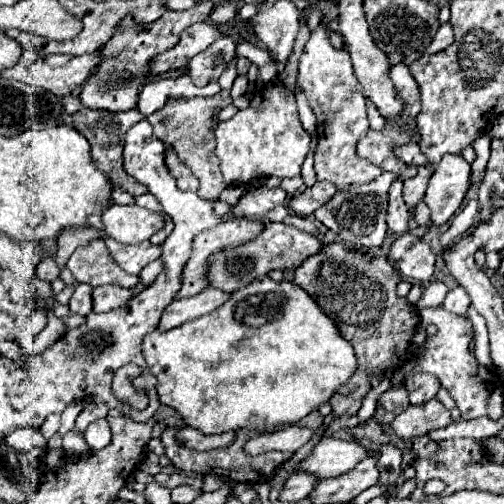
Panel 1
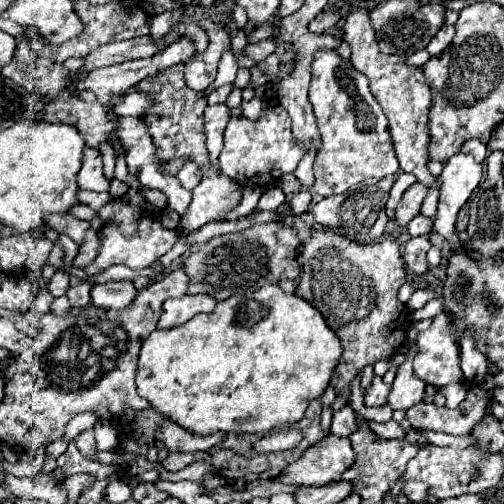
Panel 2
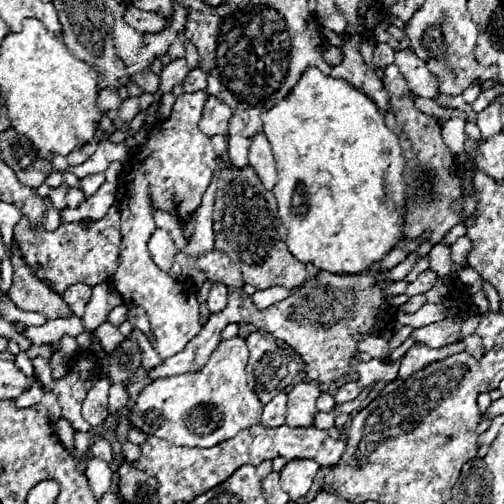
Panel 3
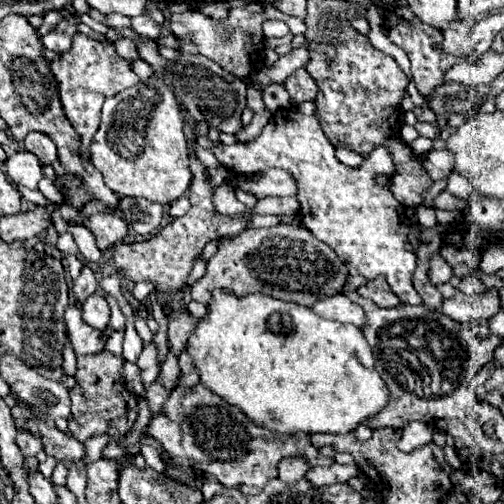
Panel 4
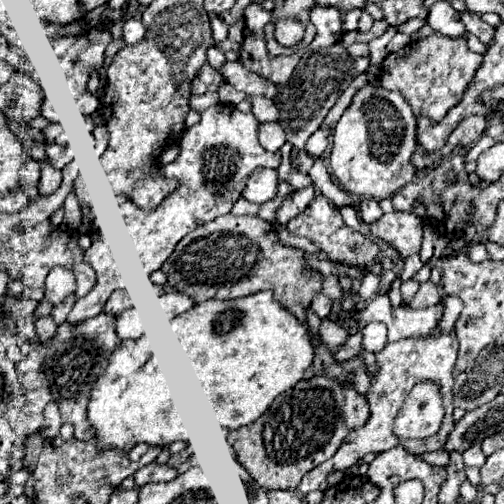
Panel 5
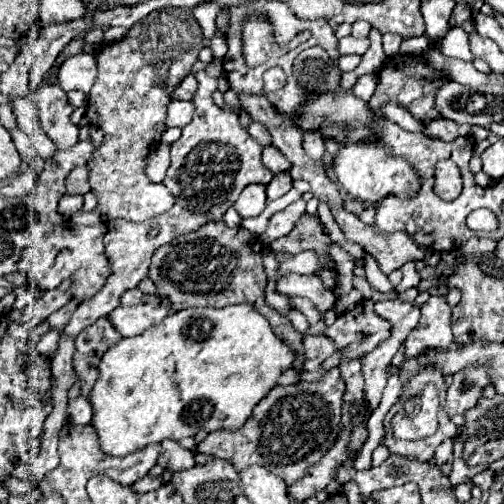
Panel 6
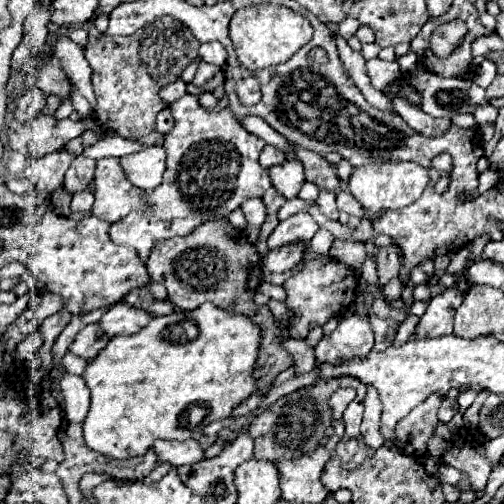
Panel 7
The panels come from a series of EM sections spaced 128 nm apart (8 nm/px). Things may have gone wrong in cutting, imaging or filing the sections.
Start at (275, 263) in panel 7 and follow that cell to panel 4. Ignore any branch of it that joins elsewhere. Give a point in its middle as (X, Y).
(166, 260)

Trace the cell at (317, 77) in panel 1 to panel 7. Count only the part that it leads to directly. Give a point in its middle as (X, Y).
(379, 188)

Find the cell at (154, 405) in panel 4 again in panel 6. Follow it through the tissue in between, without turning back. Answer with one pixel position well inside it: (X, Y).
(219, 266)

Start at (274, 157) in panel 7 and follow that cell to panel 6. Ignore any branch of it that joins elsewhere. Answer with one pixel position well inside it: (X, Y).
(258, 132)

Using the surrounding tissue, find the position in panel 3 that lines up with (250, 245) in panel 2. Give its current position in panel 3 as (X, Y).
(244, 254)

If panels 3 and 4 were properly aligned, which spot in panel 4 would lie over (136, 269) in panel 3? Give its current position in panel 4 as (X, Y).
(295, 145)

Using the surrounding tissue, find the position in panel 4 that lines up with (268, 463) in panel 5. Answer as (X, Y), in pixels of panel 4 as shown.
(246, 467)

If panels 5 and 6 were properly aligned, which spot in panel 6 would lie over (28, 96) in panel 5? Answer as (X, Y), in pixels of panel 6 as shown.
(37, 92)

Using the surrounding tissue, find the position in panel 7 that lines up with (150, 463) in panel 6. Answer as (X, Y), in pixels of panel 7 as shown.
(150, 463)

